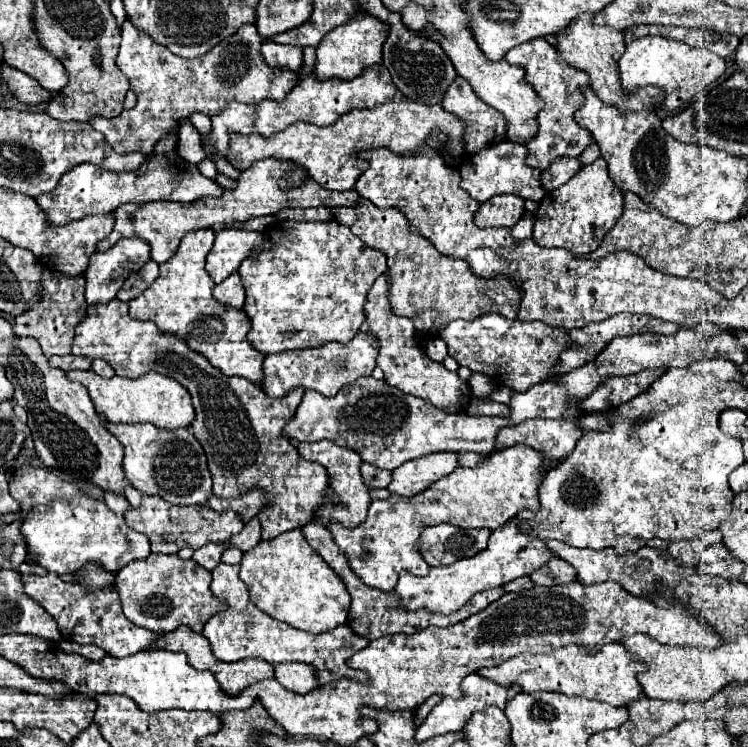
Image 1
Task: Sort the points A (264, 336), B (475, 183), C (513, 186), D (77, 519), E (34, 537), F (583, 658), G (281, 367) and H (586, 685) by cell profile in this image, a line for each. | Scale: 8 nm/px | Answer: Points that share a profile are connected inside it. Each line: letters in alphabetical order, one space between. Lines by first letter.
A
B C
D E
F H
G

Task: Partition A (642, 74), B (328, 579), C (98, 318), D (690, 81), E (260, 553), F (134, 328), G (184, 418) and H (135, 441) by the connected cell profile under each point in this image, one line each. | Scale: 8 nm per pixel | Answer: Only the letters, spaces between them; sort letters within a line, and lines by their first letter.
A D
B E
C F
G
H

